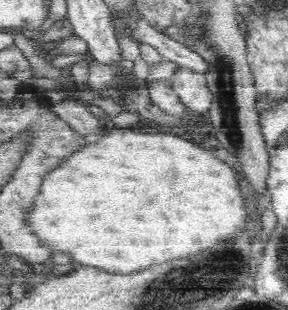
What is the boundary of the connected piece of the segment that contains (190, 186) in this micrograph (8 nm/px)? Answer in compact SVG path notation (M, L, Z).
M112 128L112 130L102 133L102 138L95 144L86 144L75 153L75 156L67 157L63 161L63 166L58 166L47 173L39 192L38 196L35 197L35 204L29 210L29 216L25 218L30 230L34 231L34 234L41 238L42 242L50 246L53 252L69 254L73 263L77 262L83 267L102 268L107 272L117 274L131 274L135 270L143 270L145 266L163 264L163 262L173 260L173 258L185 258L185 256L197 254L205 248L211 248L211 246L219 244L221 240L231 240L233 234L237 234L239 230L243 230L247 226L247 208L243 206L243 196L237 188L237 176L233 174L233 170L229 170L211 152L199 148L197 144L191 144L189 140L185 140L182 136L173 136L173 132L147 134L147 132L137 132L137 130L131 128Z

